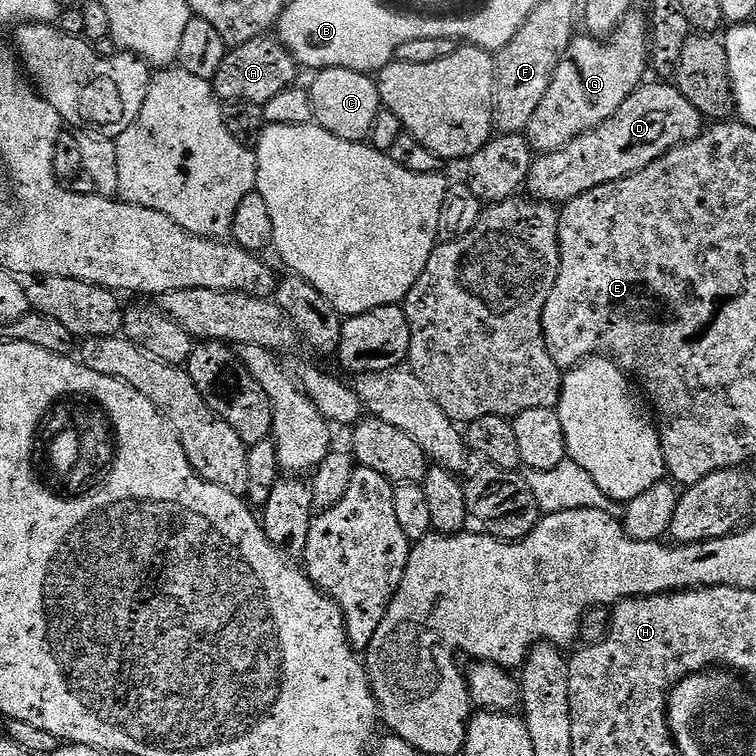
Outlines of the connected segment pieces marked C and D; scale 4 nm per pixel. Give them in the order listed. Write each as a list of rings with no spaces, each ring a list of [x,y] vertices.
[[[322,68],[313,76],[316,77],[310,83],[310,95],[315,123],[330,130],[330,134],[338,134],[338,138],[367,141],[382,113],[379,83],[367,72],[345,68]]]
[[[655,83],[637,88],[612,117],[594,130],[574,137],[565,148],[537,155],[528,175],[527,195],[546,204],[563,206],[598,186],[633,176],[671,148],[700,135],[706,120],[699,110],[671,83]]]

